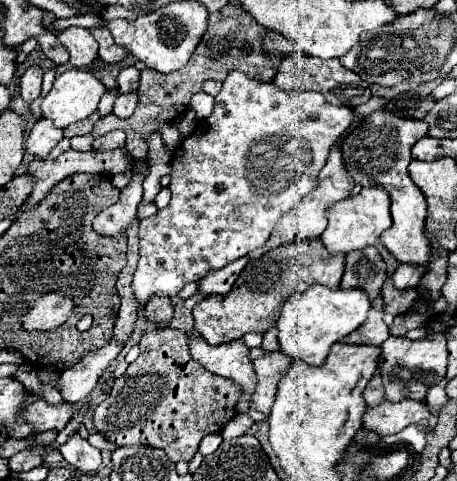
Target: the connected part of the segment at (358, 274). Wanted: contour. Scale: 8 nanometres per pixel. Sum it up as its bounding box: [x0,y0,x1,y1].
[341,246,387,300]

